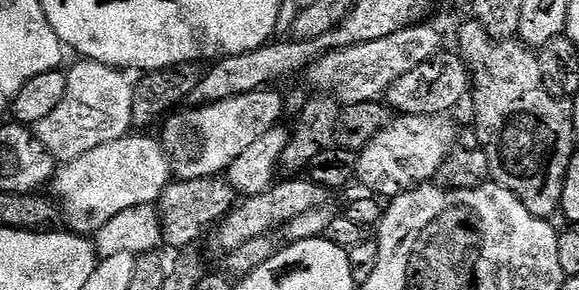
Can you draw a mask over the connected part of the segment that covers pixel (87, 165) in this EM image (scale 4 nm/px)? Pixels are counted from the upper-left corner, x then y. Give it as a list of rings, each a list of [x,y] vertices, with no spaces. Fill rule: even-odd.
[[[129,135],[102,147],[94,147],[94,151],[78,155],[78,159],[63,162],[50,182],[50,189],[64,200],[62,211],[68,219],[67,228],[81,235],[95,235],[99,229],[106,227],[106,223],[110,223],[110,219],[114,219],[114,215],[122,215],[122,211],[130,207],[156,205],[174,177],[167,156],[169,154],[157,138],[155,141],[152,137]],[[135,180],[152,189],[135,193],[132,190]]]

